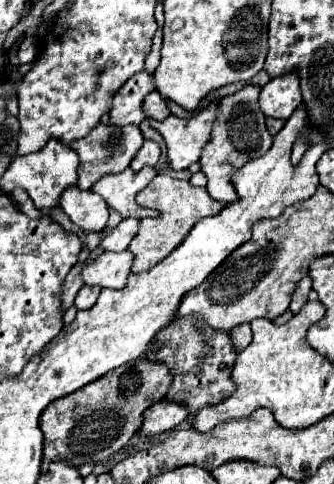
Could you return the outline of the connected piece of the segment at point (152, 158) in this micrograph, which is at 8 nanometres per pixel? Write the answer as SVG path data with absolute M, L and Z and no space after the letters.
M145 140L143 146L137 150L135 158L131 160L131 168L133 168L135 172L139 172L145 164L155 166L157 160L159 160L159 156L161 156L161 148L159 148L159 144L153 142L153 140Z

